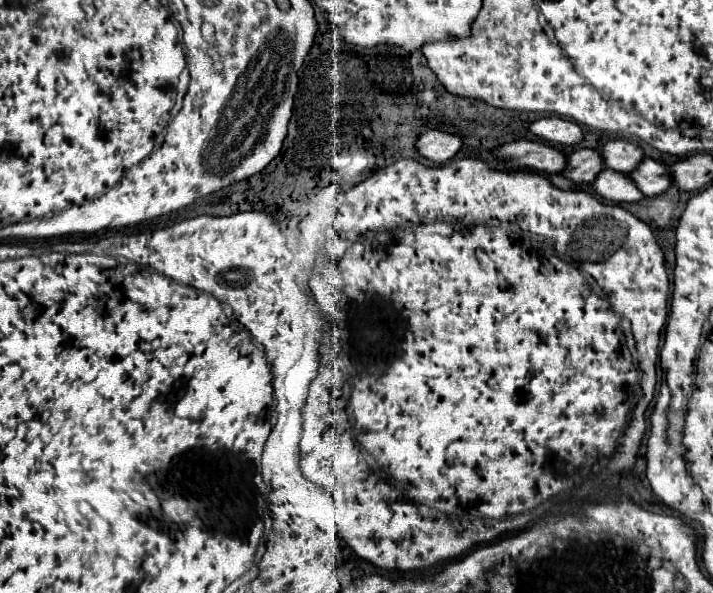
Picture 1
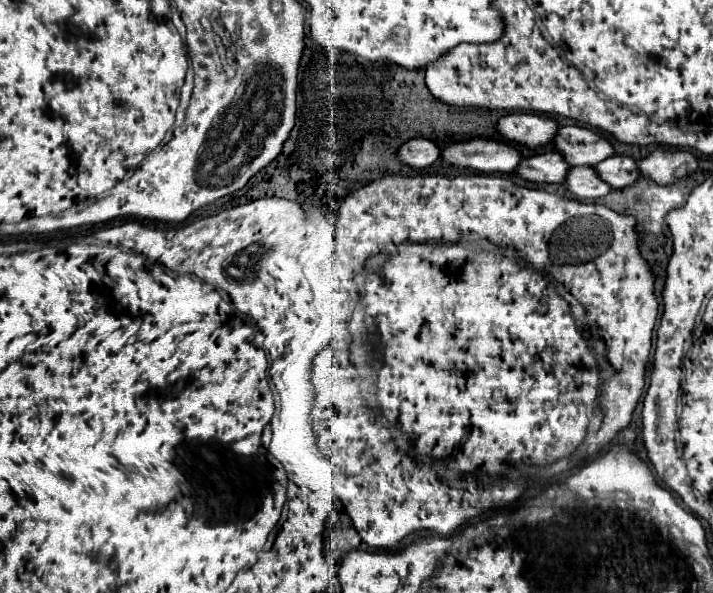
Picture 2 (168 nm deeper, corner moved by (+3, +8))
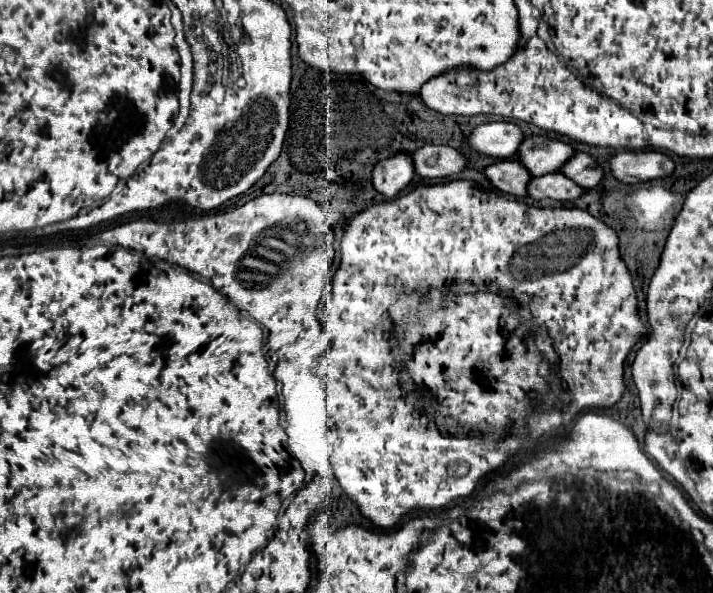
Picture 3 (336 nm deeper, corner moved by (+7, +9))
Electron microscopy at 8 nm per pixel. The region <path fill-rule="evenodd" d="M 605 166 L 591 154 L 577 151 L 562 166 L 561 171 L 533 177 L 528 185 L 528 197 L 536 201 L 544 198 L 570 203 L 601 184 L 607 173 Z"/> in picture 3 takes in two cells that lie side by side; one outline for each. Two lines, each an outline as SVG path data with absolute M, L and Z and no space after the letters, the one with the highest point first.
M577 151L575 156L562 166L561 171L576 184L586 189L594 189L604 180L608 170L591 154Z
M553 172L543 174L543 176L533 177L528 185L528 197L536 201L544 198L552 198L553 200L570 203L584 195L587 189L572 179L566 177L562 172Z

